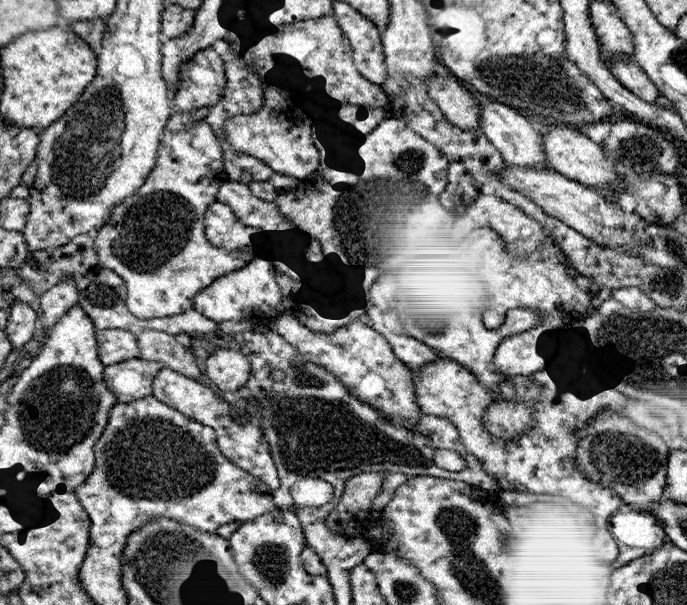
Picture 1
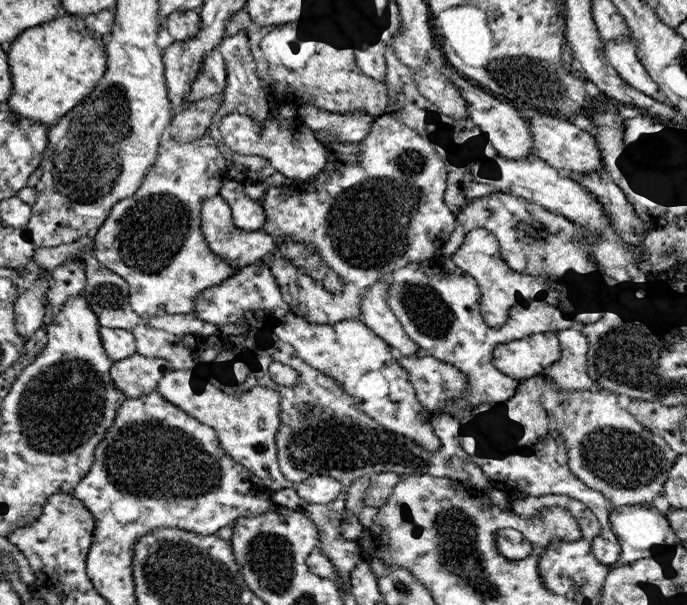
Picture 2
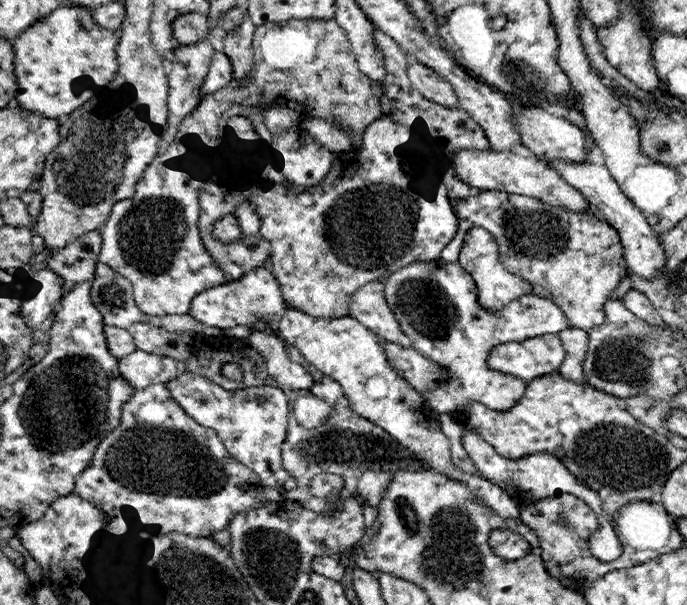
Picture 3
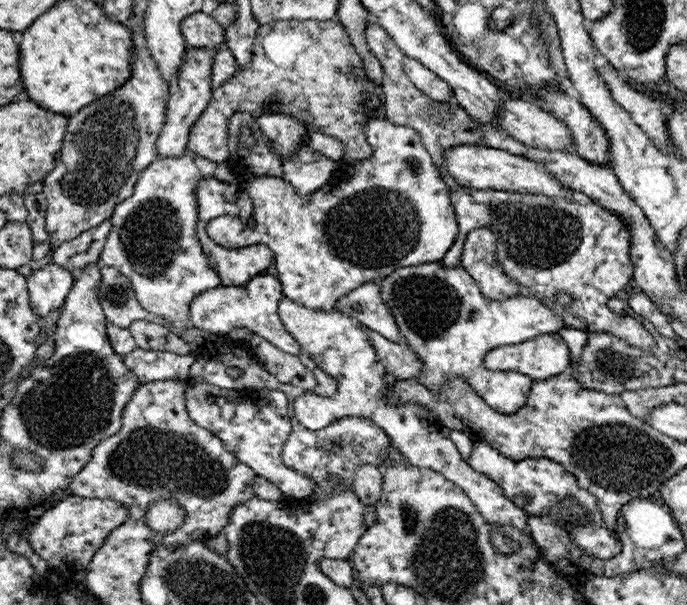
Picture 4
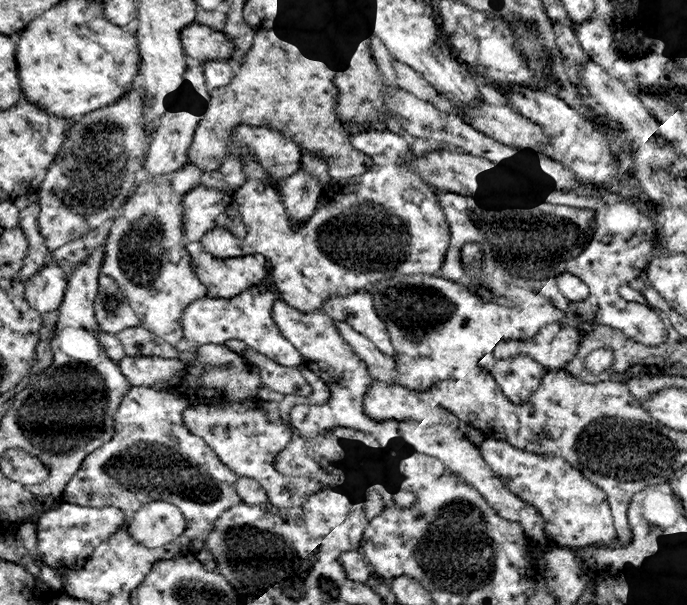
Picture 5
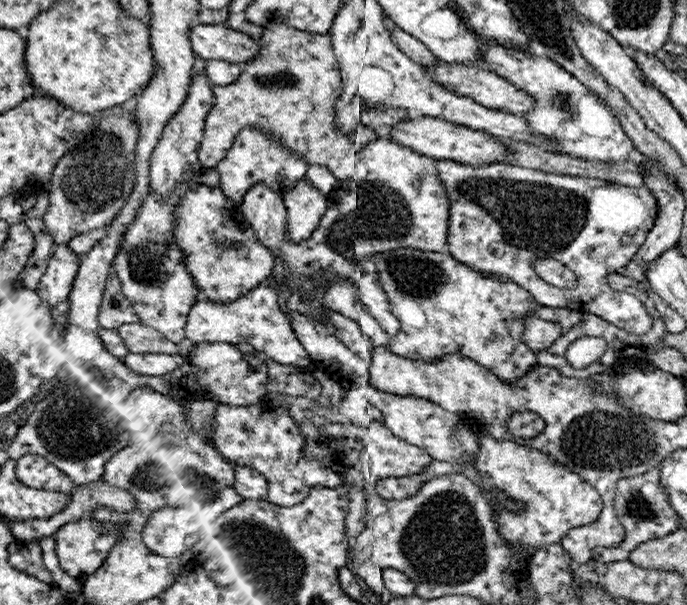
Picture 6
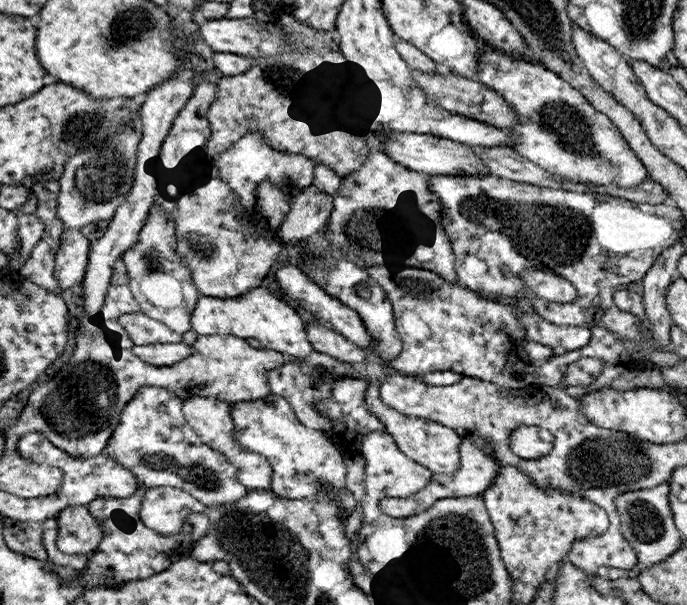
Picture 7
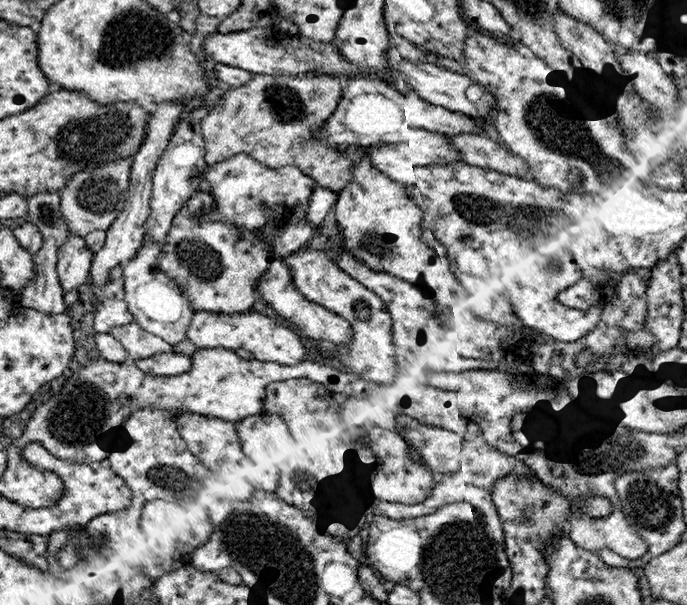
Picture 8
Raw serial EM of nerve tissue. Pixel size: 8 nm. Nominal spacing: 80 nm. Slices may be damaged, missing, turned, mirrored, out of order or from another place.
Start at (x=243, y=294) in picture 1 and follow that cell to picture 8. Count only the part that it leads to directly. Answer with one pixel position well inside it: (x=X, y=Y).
(x=269, y=341)

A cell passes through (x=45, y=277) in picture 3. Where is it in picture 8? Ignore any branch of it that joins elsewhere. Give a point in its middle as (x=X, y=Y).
(x=75, y=259)

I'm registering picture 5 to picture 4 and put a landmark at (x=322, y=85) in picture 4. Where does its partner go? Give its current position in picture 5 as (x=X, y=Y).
(x=314, y=94)

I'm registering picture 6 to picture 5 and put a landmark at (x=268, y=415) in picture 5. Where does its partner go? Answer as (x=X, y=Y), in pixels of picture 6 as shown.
(x=271, y=414)

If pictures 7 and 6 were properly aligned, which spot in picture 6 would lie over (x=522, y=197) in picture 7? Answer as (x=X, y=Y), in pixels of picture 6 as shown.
(x=517, y=179)

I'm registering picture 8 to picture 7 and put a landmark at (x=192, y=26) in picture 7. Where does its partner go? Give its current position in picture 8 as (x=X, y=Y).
(x=187, y=39)

